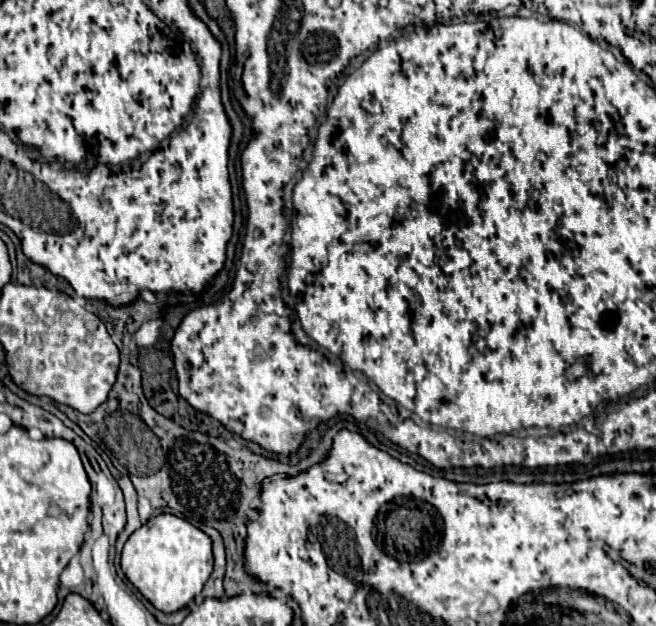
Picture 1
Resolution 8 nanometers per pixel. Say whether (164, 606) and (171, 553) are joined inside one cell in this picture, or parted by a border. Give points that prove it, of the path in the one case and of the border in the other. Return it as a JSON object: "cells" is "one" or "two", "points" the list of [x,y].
{"cells":"one","points":[[162,579]]}

